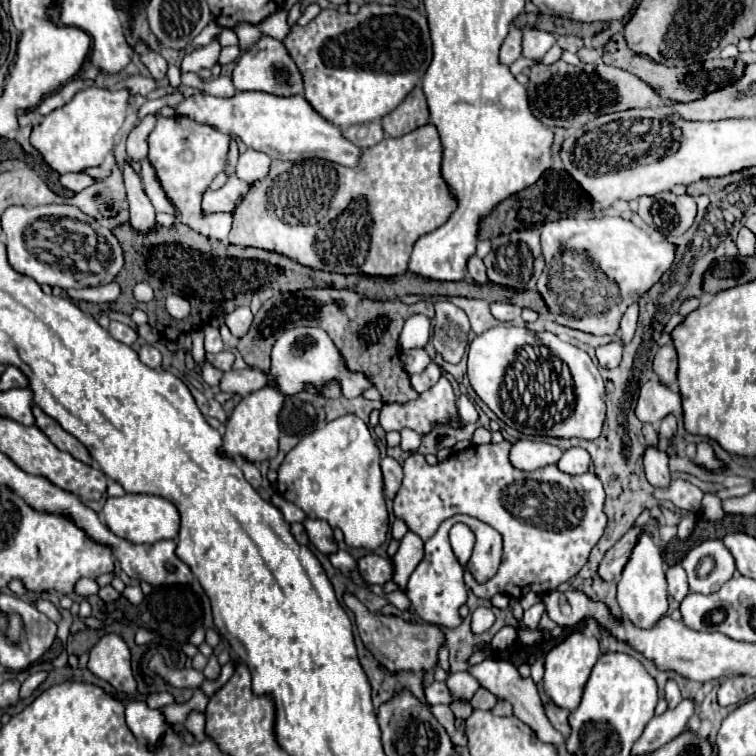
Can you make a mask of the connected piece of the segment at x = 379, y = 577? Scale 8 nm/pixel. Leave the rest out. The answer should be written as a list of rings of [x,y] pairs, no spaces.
[[[366,555],[358,559],[358,571],[366,583],[372,585],[384,585],[386,581],[392,579],[392,561],[378,557],[378,555]]]

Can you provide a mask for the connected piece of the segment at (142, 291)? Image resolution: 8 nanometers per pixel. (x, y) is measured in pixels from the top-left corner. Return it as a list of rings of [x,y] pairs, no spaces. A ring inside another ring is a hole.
[[[138,283],[134,287],[134,297],[136,297],[136,301],[142,301],[142,303],[152,301],[152,287],[148,283]]]

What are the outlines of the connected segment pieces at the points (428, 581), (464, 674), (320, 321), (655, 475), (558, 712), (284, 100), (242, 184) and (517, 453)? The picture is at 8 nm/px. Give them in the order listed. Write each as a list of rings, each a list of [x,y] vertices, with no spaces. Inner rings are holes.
[[[454,515],[450,519],[446,519],[440,529],[436,531],[434,537],[430,537],[426,543],[424,543],[424,559],[418,563],[418,567],[414,569],[414,573],[410,575],[410,581],[408,581],[408,587],[406,587],[406,595],[416,611],[416,615],[426,621],[426,623],[434,623],[434,625],[440,625],[440,627],[458,627],[462,623],[462,617],[458,613],[458,609],[466,603],[466,595],[468,595],[468,589],[462,581],[462,573],[464,573],[464,567],[458,563],[452,547],[450,547],[450,541],[448,541],[448,531],[454,523],[466,523],[476,535],[482,533],[486,537],[486,541],[490,541],[490,545],[486,545],[486,557],[496,557],[496,571],[498,571],[498,563],[500,563],[500,557],[502,557],[502,537],[496,529],[492,529],[490,525],[474,519],[474,517],[468,517],[468,515]]]
[[[460,671],[446,679],[446,687],[452,695],[474,695],[480,689],[480,683],[468,671]]]
[[[302,289],[294,293],[278,293],[260,307],[248,333],[238,339],[236,349],[250,367],[268,373],[272,345],[286,329],[294,329],[300,325],[318,325],[334,341],[346,367],[372,379],[374,387],[382,395],[382,401],[406,403],[416,399],[418,393],[412,389],[410,377],[400,365],[398,337],[404,321],[416,313],[434,319],[434,305],[430,301],[418,301],[414,305],[404,305],[400,301],[370,301],[350,289]]]
[[[660,445],[648,447],[644,451],[644,471],[646,471],[646,479],[654,487],[668,487],[670,485],[668,455]]]
[[[554,703],[546,705],[546,715],[550,719],[550,723],[554,725],[554,729],[558,729],[562,735],[568,735],[568,709],[560,709]]]
[[[244,91],[236,93],[232,99],[220,99],[208,93],[200,93],[180,103],[178,115],[216,127],[222,133],[234,135],[242,139],[250,149],[262,151],[272,159],[326,159],[344,167],[356,167],[362,155],[362,149],[352,145],[342,135],[340,127],[332,125],[320,113],[316,113],[316,109],[312,109],[312,105],[308,105],[306,97],[302,95],[276,97],[260,91]]]
[[[232,175],[226,185],[218,191],[206,191],[202,197],[202,213],[220,213],[220,211],[234,211],[236,205],[244,199],[250,185],[236,175]]]
[[[532,438],[517,440],[510,449],[512,465],[522,471],[536,471],[550,463],[558,463],[560,457],[562,457],[560,447]]]

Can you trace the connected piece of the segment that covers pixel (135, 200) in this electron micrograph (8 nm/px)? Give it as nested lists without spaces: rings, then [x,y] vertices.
[[[130,163],[124,165],[124,183],[126,183],[126,193],[128,193],[128,203],[130,203],[130,225],[138,233],[150,233],[156,229],[156,211],[152,203],[148,201],[140,177],[134,173]]]

